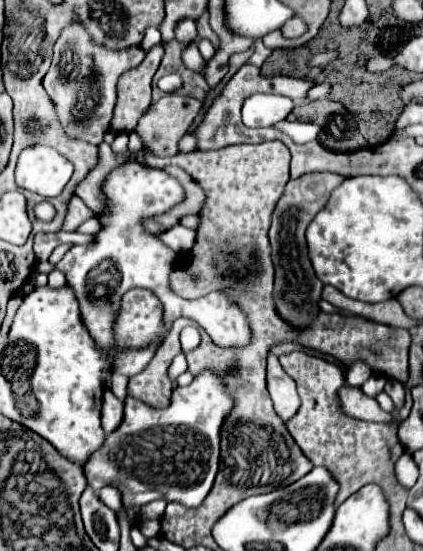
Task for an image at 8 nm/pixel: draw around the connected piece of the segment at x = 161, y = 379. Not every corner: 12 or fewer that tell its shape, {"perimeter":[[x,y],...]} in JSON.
{"perimeter":[[177,318],[147,370],[129,380],[127,396],[170,404],[171,360],[183,352],[179,332],[195,322]]}

